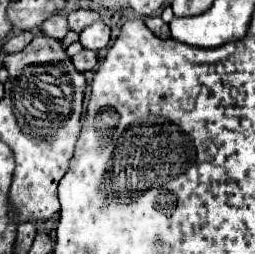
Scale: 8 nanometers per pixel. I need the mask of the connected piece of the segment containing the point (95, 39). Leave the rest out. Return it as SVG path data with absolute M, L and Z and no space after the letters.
M97 21L97 23L93 23L93 25L89 25L89 27L85 27L81 31L81 39L79 41L81 41L81 45L85 49L99 51L99 49L107 47L109 35L111 35L111 29L103 21Z

